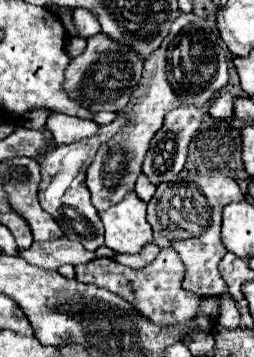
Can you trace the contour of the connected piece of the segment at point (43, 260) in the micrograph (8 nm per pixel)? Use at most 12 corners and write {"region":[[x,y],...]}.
{"region":[[66,236],[34,242],[20,256],[44,270],[96,258]]}

